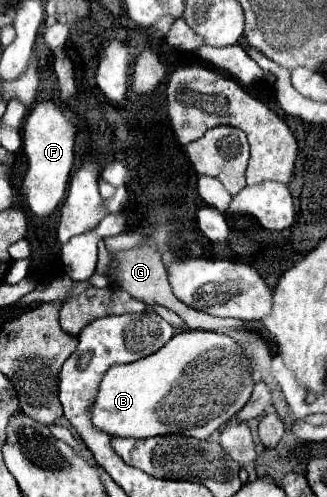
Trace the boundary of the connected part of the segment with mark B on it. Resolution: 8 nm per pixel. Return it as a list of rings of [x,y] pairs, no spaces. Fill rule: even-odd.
[[[186,330],[174,334],[168,344],[142,360],[112,366],[100,382],[100,390],[92,406],[92,422],[106,434],[120,438],[148,438],[158,434],[186,434],[194,438],[208,438],[248,402],[254,388],[250,374],[252,372],[248,358],[230,336],[218,332]]]

